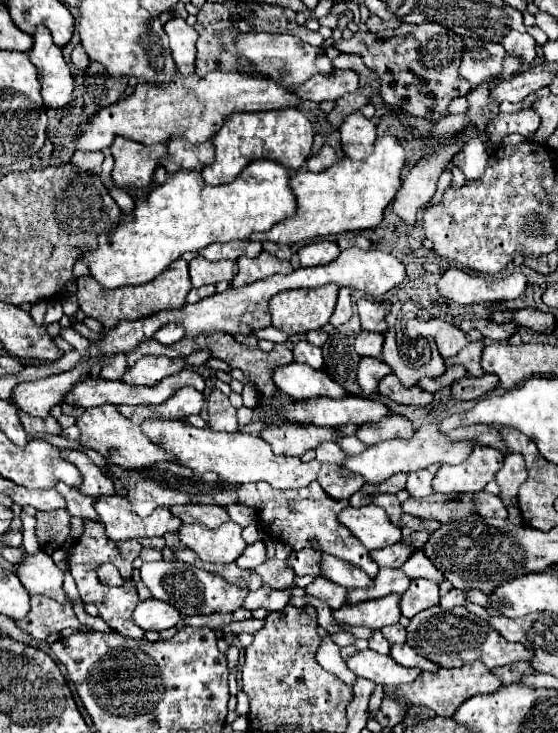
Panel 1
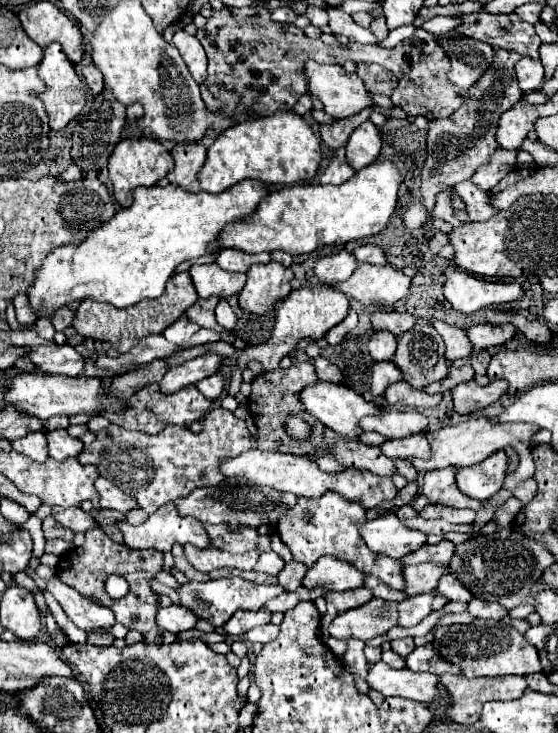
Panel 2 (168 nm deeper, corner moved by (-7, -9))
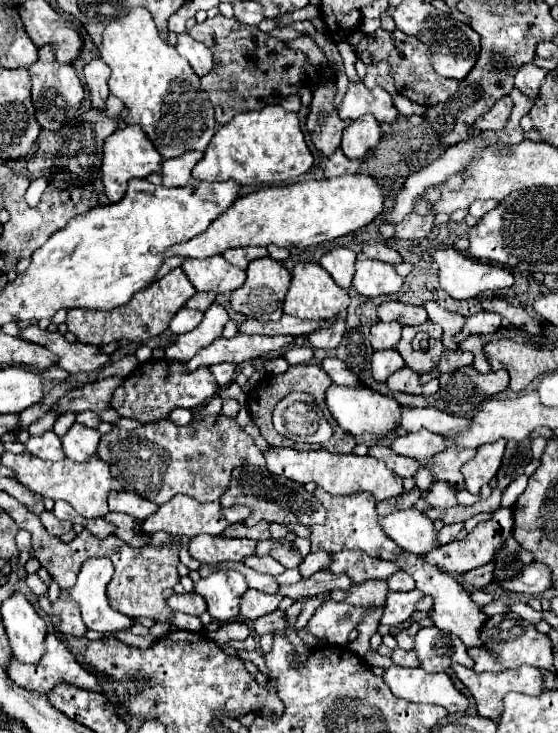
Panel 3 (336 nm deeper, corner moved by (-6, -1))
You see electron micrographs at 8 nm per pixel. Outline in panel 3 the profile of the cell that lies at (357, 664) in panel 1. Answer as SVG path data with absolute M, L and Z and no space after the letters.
M392 664L390 668L384 668L382 678L392 690L392 694L396 694L398 698L410 702L438 704L452 714L454 712L462 714L468 710L466 696L454 688L450 676L444 672L428 674L420 668L400 668Z

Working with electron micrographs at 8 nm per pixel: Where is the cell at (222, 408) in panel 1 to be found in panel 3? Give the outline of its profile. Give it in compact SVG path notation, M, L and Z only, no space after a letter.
M210 414L200 420L192 420L188 426L176 426L170 418L164 418L160 422L144 424L134 430L126 428L112 428L108 434L102 434L100 446L96 450L96 456L108 462L112 476L122 482L124 490L140 494L142 498L160 504L166 504L176 494L186 494L196 498L198 502L214 502L224 494L230 482L230 472L236 466L252 464L252 466L264 466L264 456L256 448L252 436L248 436L234 418L226 414Z

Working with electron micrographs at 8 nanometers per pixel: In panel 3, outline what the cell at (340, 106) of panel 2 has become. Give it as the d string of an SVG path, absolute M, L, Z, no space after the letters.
M350 80L342 104L338 106L338 116L342 120L356 120L364 114L372 114L378 122L394 122L398 110L392 104L392 96L384 88L376 86L374 90L368 90L360 80Z

